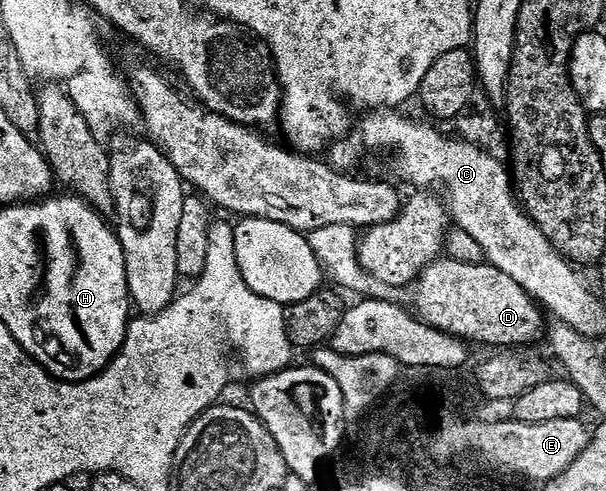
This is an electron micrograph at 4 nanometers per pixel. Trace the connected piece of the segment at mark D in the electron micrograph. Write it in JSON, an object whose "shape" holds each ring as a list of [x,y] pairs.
{"shape":[[[439,257],[421,271],[416,280],[417,287],[417,314],[438,331],[456,335],[471,344],[487,343],[493,349],[522,349],[534,345],[541,335],[543,338],[543,312],[533,297],[520,289],[508,273],[500,273],[500,269],[485,261],[460,265],[460,261]]]}

